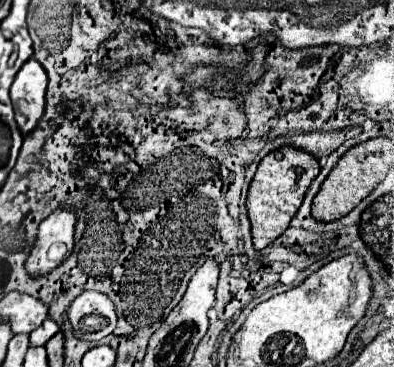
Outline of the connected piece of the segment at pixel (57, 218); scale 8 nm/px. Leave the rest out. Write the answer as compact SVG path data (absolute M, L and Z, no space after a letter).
M57 209L39 225L39 233L25 261L25 269L31 277L51 273L71 254L75 221L71 209Z

